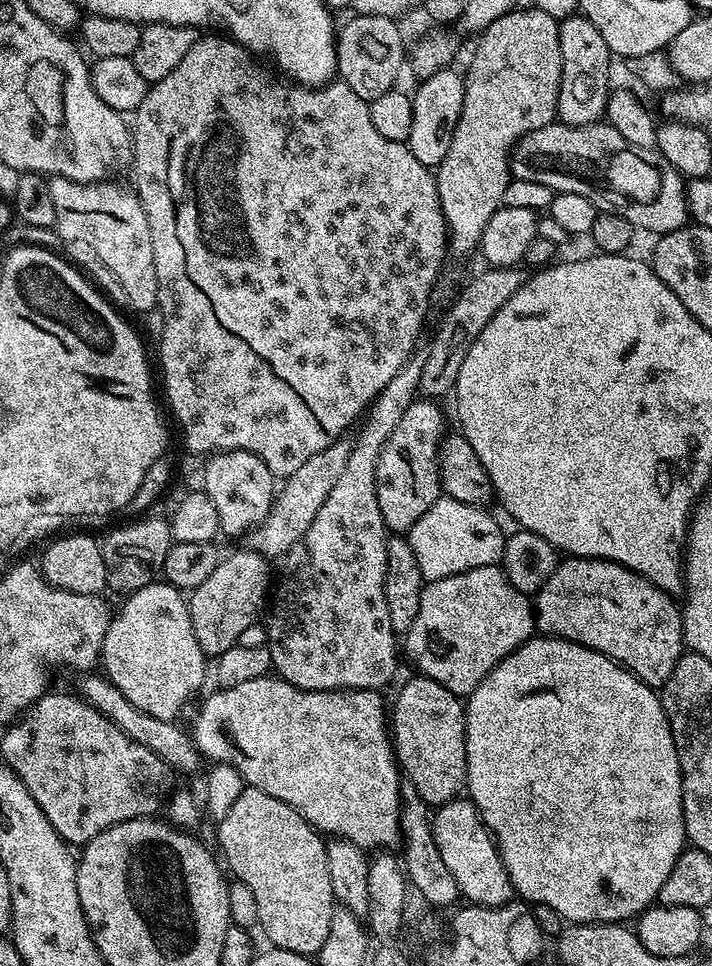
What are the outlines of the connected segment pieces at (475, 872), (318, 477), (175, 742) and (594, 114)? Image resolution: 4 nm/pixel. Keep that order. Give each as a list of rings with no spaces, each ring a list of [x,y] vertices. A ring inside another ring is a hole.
[[[457,798],[439,805],[432,816],[432,833],[434,842],[438,842],[442,862],[446,862],[450,874],[454,874],[460,895],[469,905],[504,908],[507,900],[513,899],[512,883],[496,848],[496,841],[488,827],[480,821],[480,812],[471,800]]]
[[[341,438],[335,440],[326,450],[306,458],[306,462],[302,462],[302,466],[294,470],[294,474],[286,477],[285,484],[288,485],[285,488],[283,485],[282,491],[273,500],[267,518],[257,528],[247,533],[247,547],[259,552],[265,558],[273,558],[272,556],[280,558],[287,554],[300,541],[302,534],[310,530],[310,522],[314,522],[318,510],[322,510],[322,502],[330,498],[330,490],[342,475],[342,469],[346,467],[346,458],[350,458],[351,450],[351,443]]]
[[[88,674],[83,677],[84,680],[78,689],[80,699],[86,701],[90,706],[94,706],[94,710],[98,710],[106,718],[110,718],[110,722],[114,722],[114,726],[118,726],[129,736],[134,738],[136,742],[142,746],[146,746],[148,750],[154,750],[154,754],[158,754],[164,759],[173,773],[180,772],[196,772],[202,763],[200,751],[196,749],[191,735],[187,731],[184,732],[179,728],[179,723],[171,720],[163,720],[162,718],[150,718],[150,714],[140,712],[130,702],[130,698],[126,698],[126,694],[122,694],[122,690],[118,690],[118,686],[114,686],[107,675]]]
[[[583,14],[568,16],[559,21],[559,25],[562,50],[562,78],[556,107],[559,123],[570,126],[595,124],[605,115],[608,106],[608,67],[614,63],[614,57],[602,38],[600,28]]]

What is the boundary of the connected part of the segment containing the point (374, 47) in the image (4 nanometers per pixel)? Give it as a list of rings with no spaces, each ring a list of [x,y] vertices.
[[[353,15],[336,37],[336,67],[341,83],[348,85],[358,98],[371,103],[397,85],[402,62],[406,60],[404,40],[395,19],[384,15]]]

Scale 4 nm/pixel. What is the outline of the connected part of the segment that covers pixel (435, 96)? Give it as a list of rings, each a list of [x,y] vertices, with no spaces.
[[[449,66],[443,68],[442,70],[438,70],[434,74],[430,74],[429,76],[423,77],[419,81],[420,84],[416,88],[416,92],[413,91],[411,93],[412,97],[412,105],[414,106],[414,119],[412,125],[410,126],[410,138],[406,141],[408,145],[408,149],[414,154],[414,158],[418,158],[418,162],[422,162],[422,166],[426,166],[429,170],[435,170],[440,163],[442,162],[442,158],[446,158],[446,150],[450,146],[450,138],[454,138],[454,126],[458,126],[458,118],[462,114],[462,98],[464,97],[464,78],[463,75],[458,71],[455,72],[455,67]]]

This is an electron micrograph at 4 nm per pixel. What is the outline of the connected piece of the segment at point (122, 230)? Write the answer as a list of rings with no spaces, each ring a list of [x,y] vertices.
[[[53,176],[48,180],[50,198],[54,198],[56,211],[55,232],[64,242],[86,242],[94,254],[114,274],[119,291],[132,303],[137,314],[151,312],[158,304],[158,274],[154,270],[154,246],[150,242],[150,222],[146,222],[146,210],[140,205],[140,198],[135,191],[123,188],[113,182],[79,184],[70,178]]]

